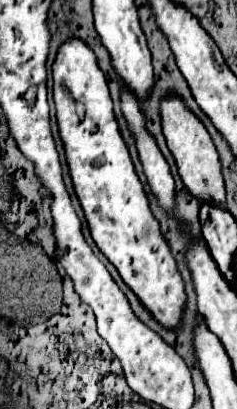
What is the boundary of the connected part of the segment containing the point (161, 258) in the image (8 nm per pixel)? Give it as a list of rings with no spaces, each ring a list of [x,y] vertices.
[[[67,43],[53,63],[53,81],[59,133],[91,235],[99,251],[115,265],[125,285],[139,297],[153,319],[177,331],[187,303],[185,285],[119,133],[107,81],[97,67],[95,53],[83,47],[83,43]]]

